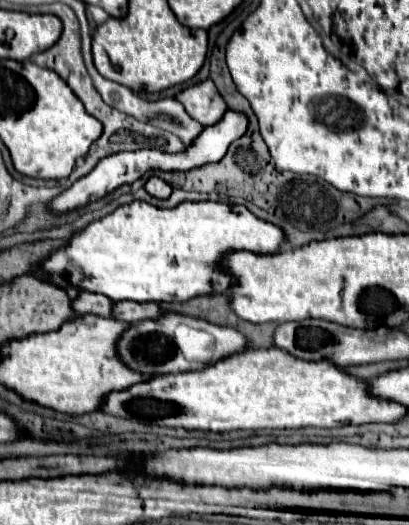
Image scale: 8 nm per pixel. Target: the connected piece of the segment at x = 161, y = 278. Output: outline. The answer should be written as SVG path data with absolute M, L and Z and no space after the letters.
M133 201L117 207L113 213L75 231L65 247L45 257L39 267L31 267L31 275L43 283L51 283L63 291L77 289L101 293L111 301L155 301L155 303L183 303L205 293L225 293L233 279L219 271L217 263L223 253L231 249L247 249L255 253L273 253L283 243L279 227L257 219L245 205L225 205L213 201L179 203L173 209L159 209L145 201Z

